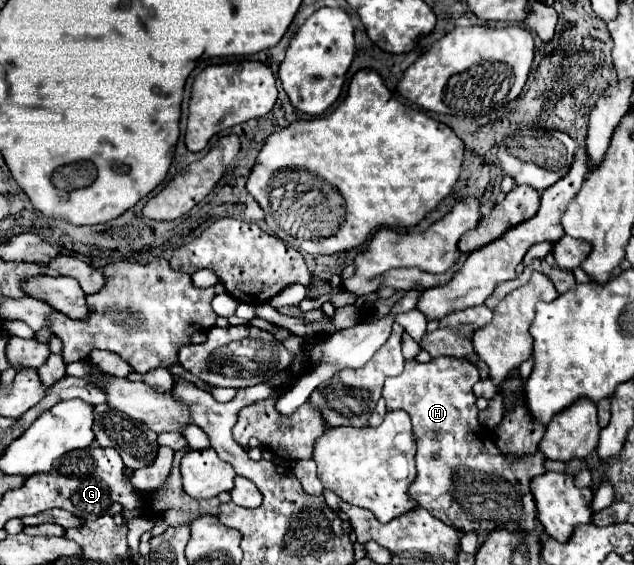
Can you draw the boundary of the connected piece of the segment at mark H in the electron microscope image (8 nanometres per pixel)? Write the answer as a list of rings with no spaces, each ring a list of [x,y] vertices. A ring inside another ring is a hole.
[[[432,358],[428,364],[418,364],[416,360],[410,360],[406,362],[404,366],[404,372],[396,377],[389,377],[384,383],[384,400],[386,401],[386,408],[388,411],[393,410],[406,410],[412,418],[412,430],[414,430],[414,438],[416,438],[416,444],[418,444],[418,452],[416,452],[416,468],[418,468],[418,476],[414,480],[414,484],[410,486],[410,496],[418,502],[420,508],[426,508],[434,518],[442,520],[444,524],[448,526],[454,526],[456,530],[464,530],[464,532],[478,532],[480,536],[486,536],[490,534],[490,530],[498,528],[500,524],[502,526],[508,526],[510,522],[510,530],[518,530],[518,528],[526,528],[530,530],[530,526],[534,526],[534,520],[536,520],[536,506],[532,504],[532,492],[530,492],[530,480],[538,474],[544,474],[544,462],[546,462],[546,456],[538,450],[534,454],[524,454],[524,456],[516,456],[516,458],[506,458],[506,454],[502,454],[498,450],[498,446],[494,444],[492,440],[492,434],[480,426],[478,422],[478,408],[476,408],[476,396],[472,392],[472,386],[480,380],[480,372],[478,372],[478,366],[474,362],[470,362],[468,358]]]

